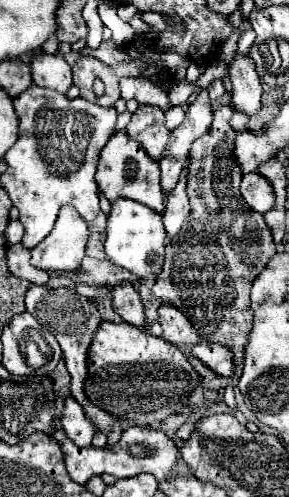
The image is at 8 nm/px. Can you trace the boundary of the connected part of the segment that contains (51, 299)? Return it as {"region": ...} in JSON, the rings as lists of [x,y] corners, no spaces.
{"region":[[[30,286],[28,292],[26,292],[26,310],[42,324],[46,326],[50,332],[54,332],[56,340],[60,342],[60,348],[62,348],[62,354],[64,354],[64,362],[66,362],[66,368],[72,376],[72,384],[70,384],[70,394],[82,404],[84,412],[88,414],[88,418],[96,424],[96,428],[100,432],[110,432],[110,428],[114,426],[116,418],[106,414],[104,410],[96,408],[84,394],[84,382],[86,382],[86,358],[88,358],[88,346],[90,346],[90,340],[94,336],[94,332],[98,330],[102,318],[100,318],[100,312],[96,308],[94,302],[90,302],[88,298],[76,294],[76,290],[70,290],[70,288],[46,288],[46,286]]]}

